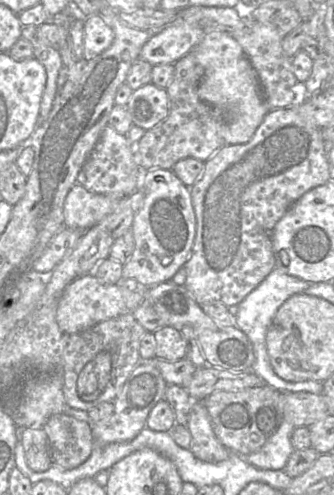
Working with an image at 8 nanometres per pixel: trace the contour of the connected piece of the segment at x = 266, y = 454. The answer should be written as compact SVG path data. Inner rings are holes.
M283 420L277 432L259 450L242 457L260 469L283 470L294 451L291 443L294 428L293 424Z

